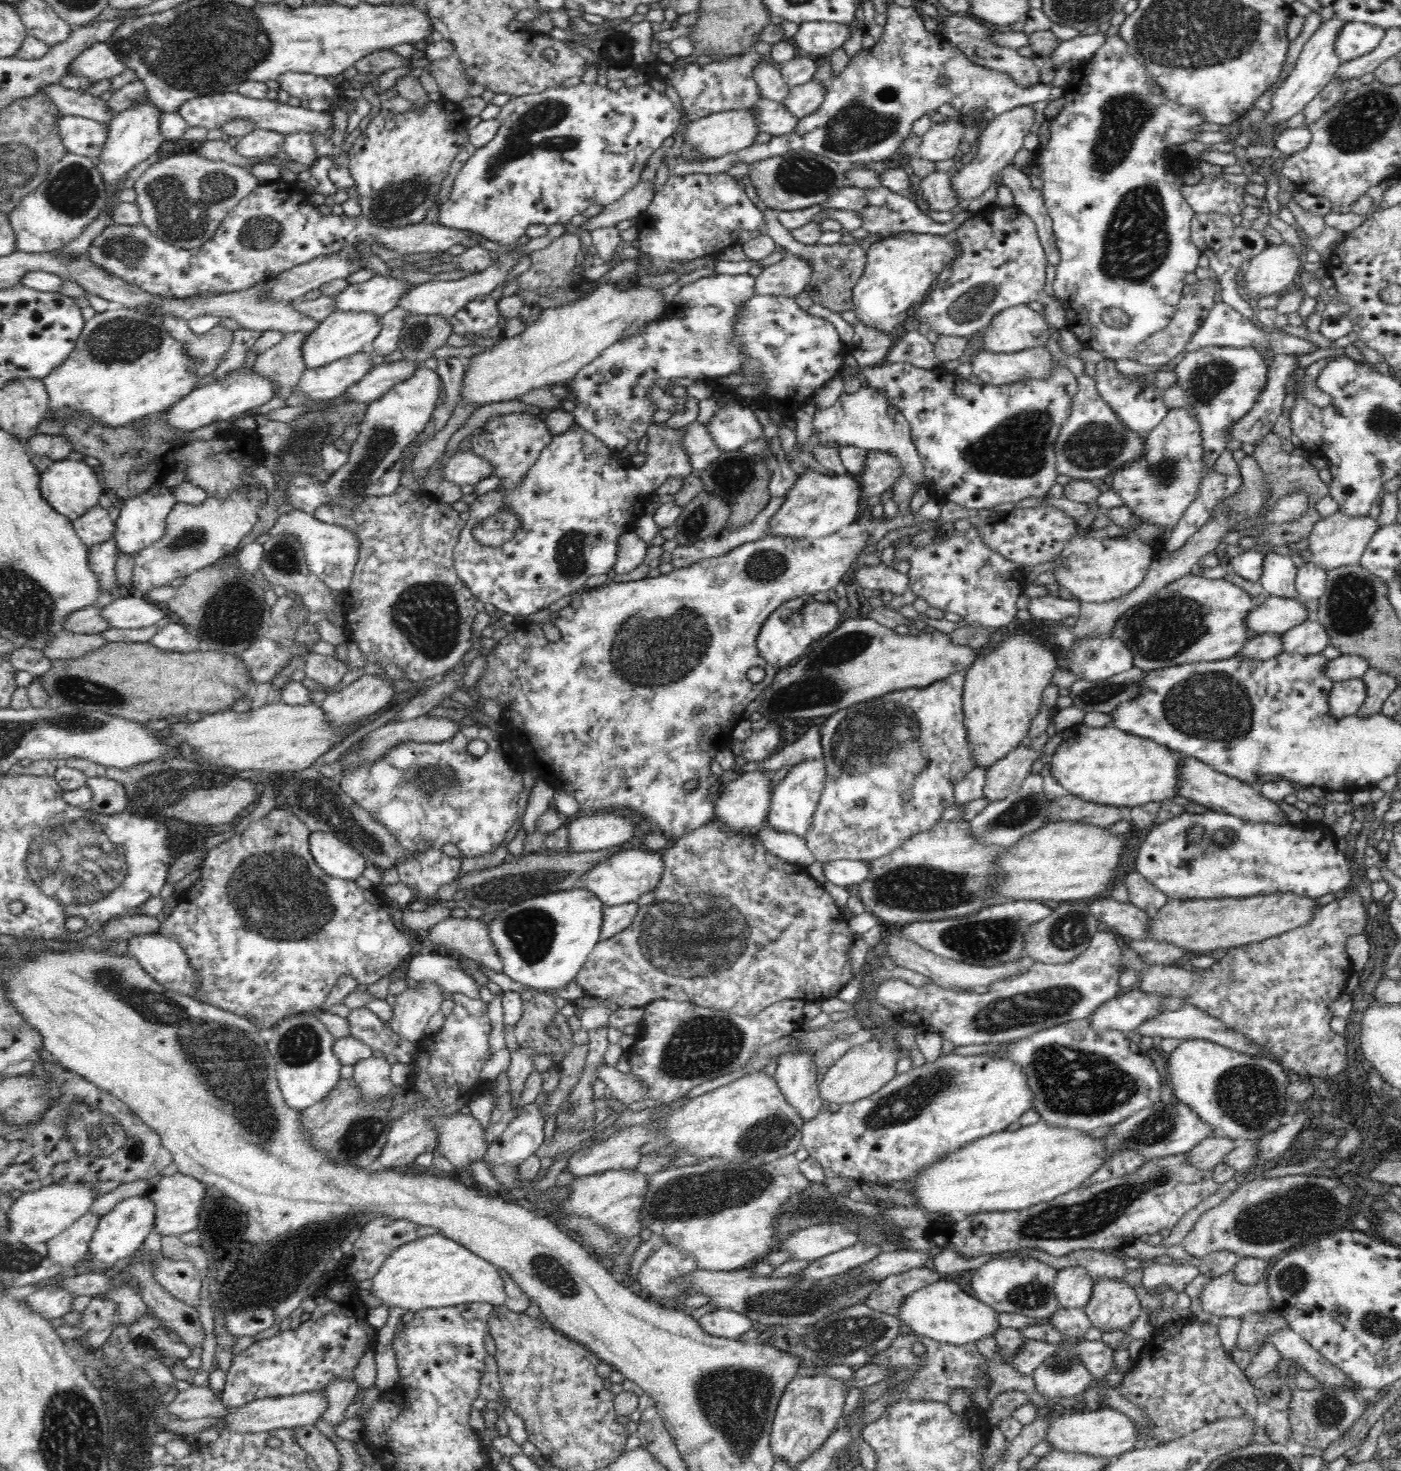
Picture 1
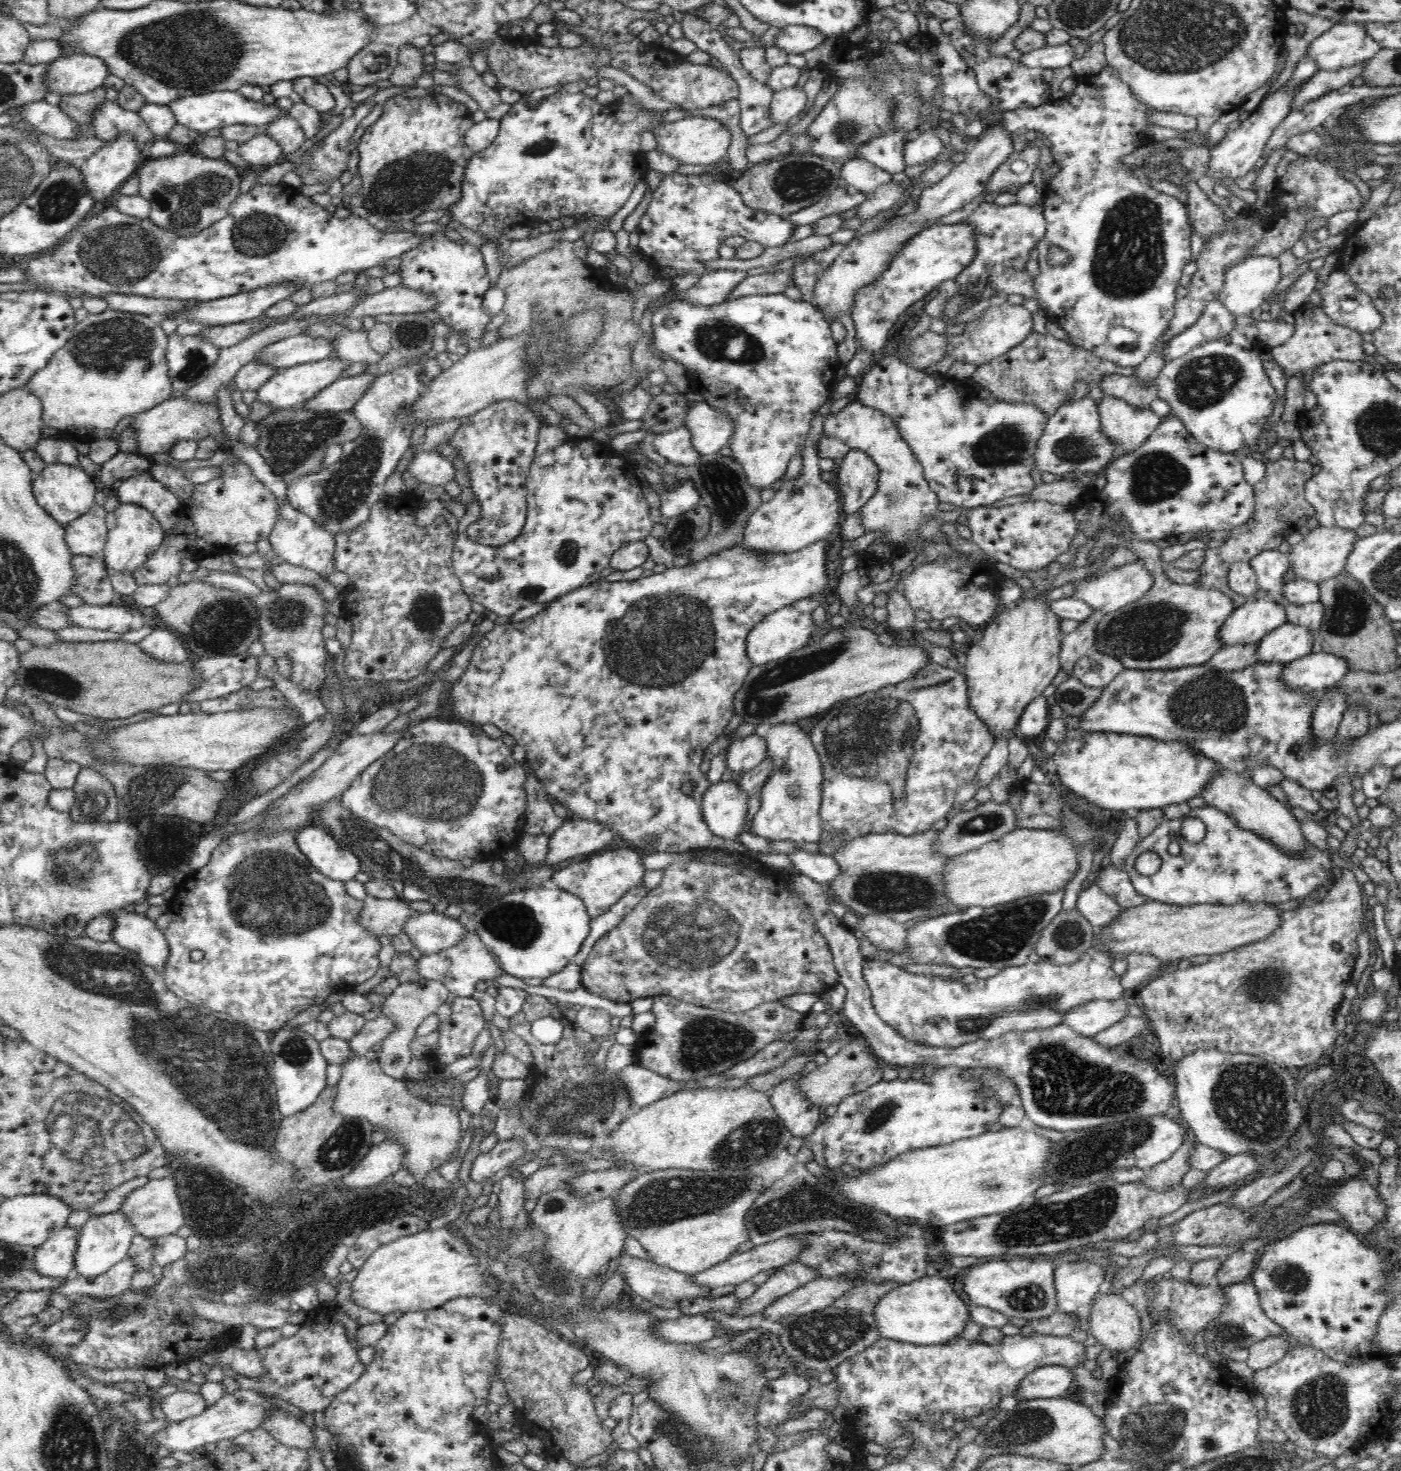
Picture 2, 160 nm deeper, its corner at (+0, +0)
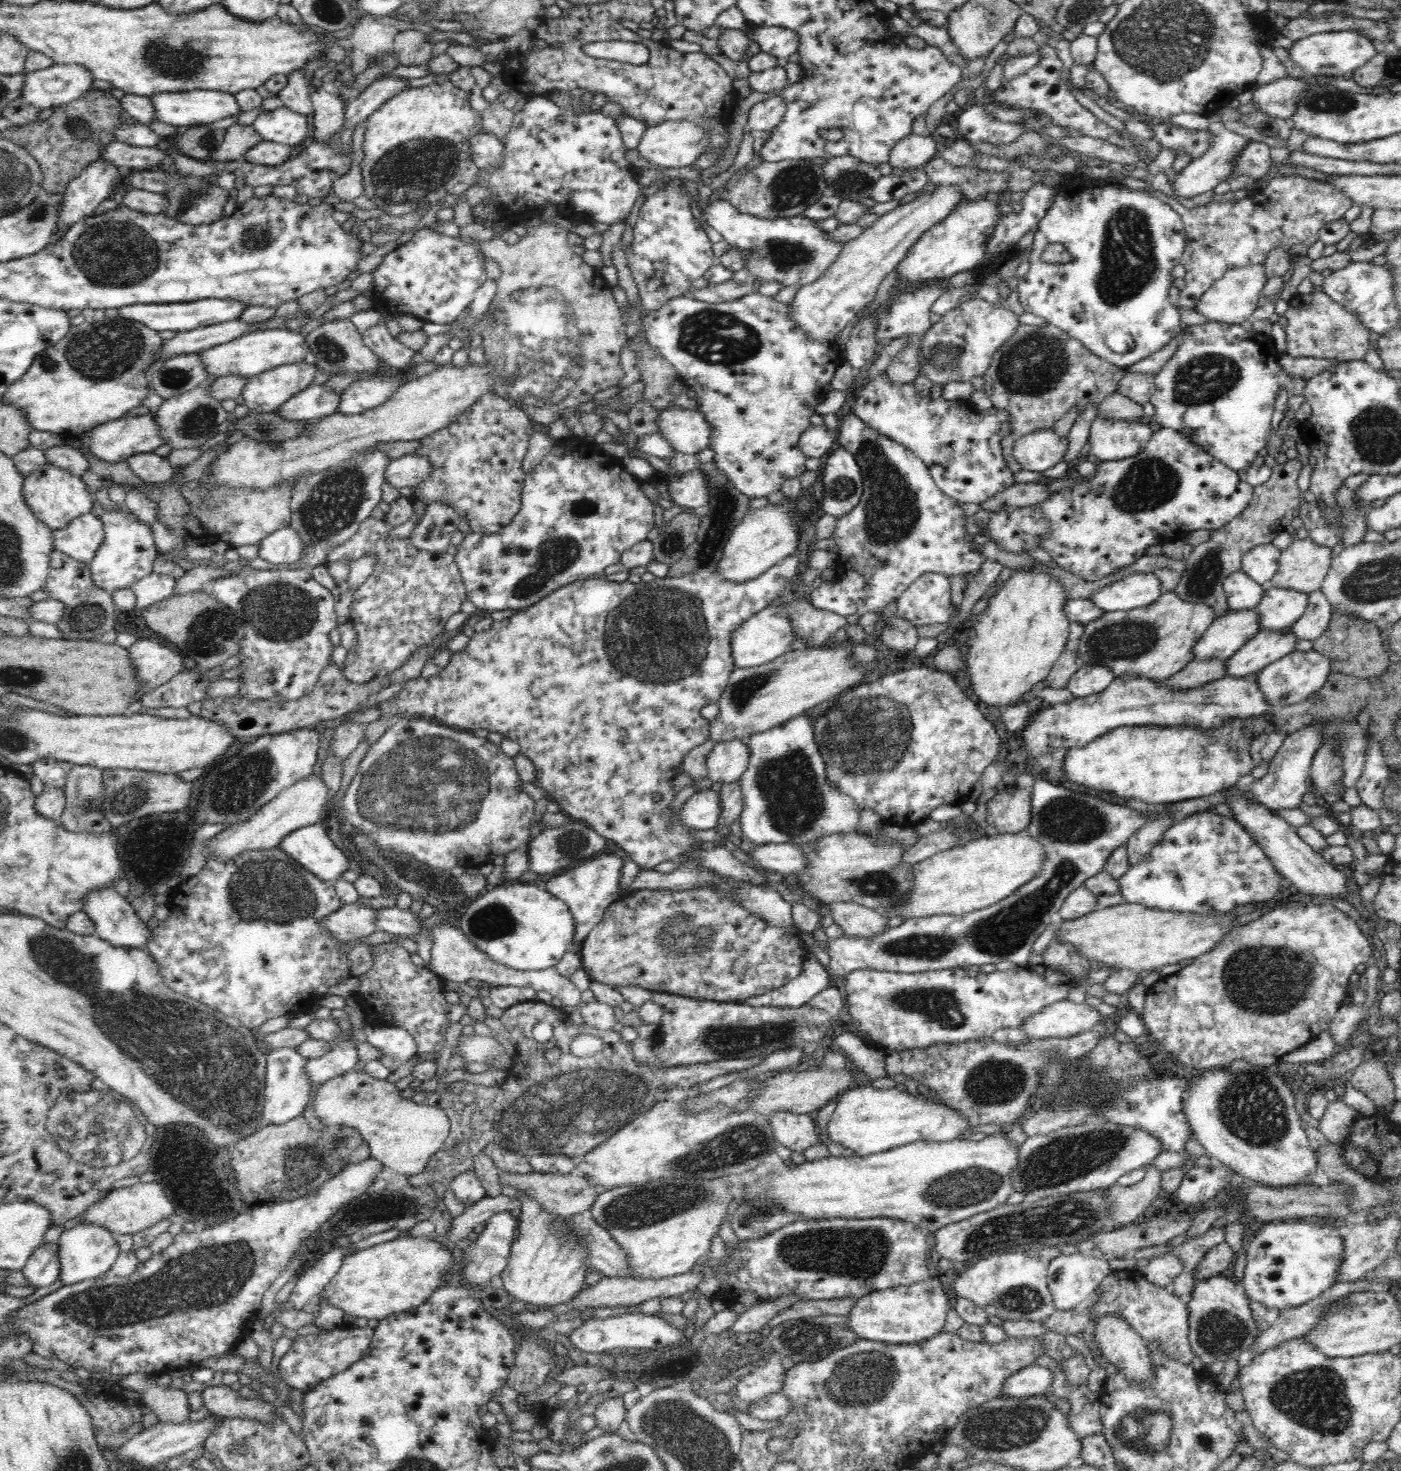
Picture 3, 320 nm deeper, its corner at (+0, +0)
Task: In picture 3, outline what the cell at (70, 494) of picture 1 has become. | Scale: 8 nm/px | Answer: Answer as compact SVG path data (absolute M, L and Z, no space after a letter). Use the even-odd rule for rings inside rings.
M49 463L38 466L34 472L23 478L22 494L34 516L54 531L90 512L95 497L81 477L72 476L70 472Z

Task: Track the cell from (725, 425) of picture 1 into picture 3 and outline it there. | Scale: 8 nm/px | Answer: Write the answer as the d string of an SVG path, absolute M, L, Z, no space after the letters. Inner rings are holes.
M664 408L657 414L657 425L659 432L678 452L696 455L709 448L711 428L700 410Z

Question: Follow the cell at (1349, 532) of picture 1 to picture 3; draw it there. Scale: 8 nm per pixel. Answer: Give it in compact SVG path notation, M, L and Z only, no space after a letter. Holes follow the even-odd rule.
M1310 537L1292 541L1281 551L1279 565L1268 587L1288 588L1315 595L1321 587L1332 562L1332 549L1320 546Z

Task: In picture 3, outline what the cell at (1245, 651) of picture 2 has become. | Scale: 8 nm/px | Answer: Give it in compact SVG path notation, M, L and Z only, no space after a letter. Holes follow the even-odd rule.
M1192 660L1182 670L1163 679L1163 684L1174 690L1188 692L1214 680L1226 677L1226 660Z

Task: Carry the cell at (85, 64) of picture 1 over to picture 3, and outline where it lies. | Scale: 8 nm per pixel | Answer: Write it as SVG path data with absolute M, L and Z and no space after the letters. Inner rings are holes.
M53 64L50 68L44 68L44 70L38 70L36 72L29 72L25 74L25 83L21 88L21 98L26 104L31 104L34 108L38 110L48 110L50 108L52 111L58 106L64 106L74 100L78 100L88 89L94 80L91 72L88 72L83 66L78 66L77 64Z

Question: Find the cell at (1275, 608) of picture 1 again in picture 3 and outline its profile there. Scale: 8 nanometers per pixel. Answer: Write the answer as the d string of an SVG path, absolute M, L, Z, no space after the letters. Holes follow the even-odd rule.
M1256 608L1218 617L1192 647L1193 660L1227 660L1259 631Z

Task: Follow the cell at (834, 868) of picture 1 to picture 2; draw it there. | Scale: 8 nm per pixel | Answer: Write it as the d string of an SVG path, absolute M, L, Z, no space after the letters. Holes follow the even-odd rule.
M794 850L787 856L790 863L794 865L794 869L800 871L800 875L809 877L825 886L840 874L840 867L832 856L806 852L806 850Z

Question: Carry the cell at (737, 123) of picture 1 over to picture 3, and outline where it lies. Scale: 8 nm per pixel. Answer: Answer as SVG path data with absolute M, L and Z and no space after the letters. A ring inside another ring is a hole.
M667 121L646 128L637 146L642 158L662 168L690 166L708 148L708 133L688 121Z

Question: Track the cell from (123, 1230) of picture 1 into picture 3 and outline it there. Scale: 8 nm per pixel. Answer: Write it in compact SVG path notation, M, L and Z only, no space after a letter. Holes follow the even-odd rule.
M82 1223L65 1230L57 1240L59 1242L57 1255L61 1270L59 1282L64 1285L74 1285L110 1272L110 1267L120 1252L119 1244L113 1234L114 1232L97 1224Z

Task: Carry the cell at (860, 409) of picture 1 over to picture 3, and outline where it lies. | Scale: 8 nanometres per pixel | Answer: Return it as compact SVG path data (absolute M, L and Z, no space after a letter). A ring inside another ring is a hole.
M854 413L844 418L837 443L853 454L862 471L863 495L850 512L837 517L831 536L835 547L831 551L837 554L838 562L834 567L838 576L833 581L820 581L813 585L807 596L811 604L836 615L857 614L861 617L872 612L882 613L924 573L940 573L948 578L964 576L966 582L972 582L986 556L980 553L979 544L968 535L966 520L969 517L962 506L937 487L926 464L903 444L878 434Z

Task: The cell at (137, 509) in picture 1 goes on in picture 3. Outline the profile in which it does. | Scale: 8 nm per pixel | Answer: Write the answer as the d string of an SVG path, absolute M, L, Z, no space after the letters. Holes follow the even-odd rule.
M120 506L117 511L106 511L102 516L105 537L96 556L88 562L93 583L106 592L130 587L153 571L159 549L154 541L151 527L138 519L127 507Z

